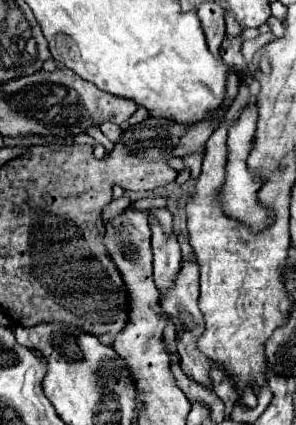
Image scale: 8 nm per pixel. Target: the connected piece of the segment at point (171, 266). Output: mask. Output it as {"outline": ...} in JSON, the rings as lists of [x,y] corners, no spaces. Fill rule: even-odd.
{"outline":[[[155,224],[151,230],[153,230],[151,242],[153,242],[153,254],[155,254],[153,280],[161,296],[165,296],[173,288],[175,278],[181,270],[181,250],[177,244],[175,232],[173,236],[165,236],[159,224]]]}

